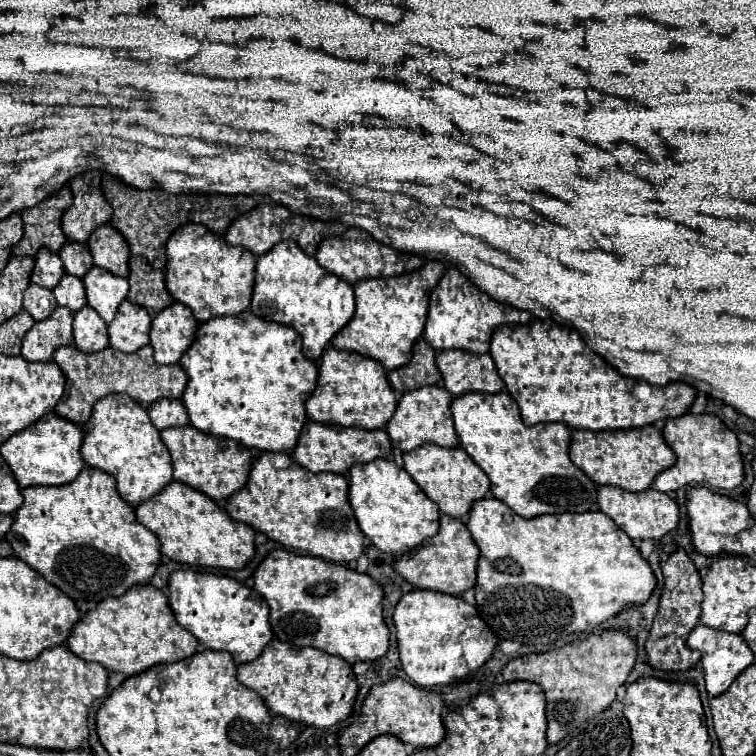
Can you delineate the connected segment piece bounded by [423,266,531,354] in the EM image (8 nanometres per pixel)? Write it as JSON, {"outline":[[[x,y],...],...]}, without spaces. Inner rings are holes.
{"outline":[[[451,266],[445,276],[439,280],[437,288],[431,292],[429,300],[429,316],[425,324],[423,338],[435,348],[435,350],[467,350],[473,354],[487,354],[491,334],[501,324],[527,324],[531,320],[531,314],[523,310],[513,310],[507,304],[499,304],[491,300],[483,290],[479,290],[465,274],[461,274],[455,266]]]}

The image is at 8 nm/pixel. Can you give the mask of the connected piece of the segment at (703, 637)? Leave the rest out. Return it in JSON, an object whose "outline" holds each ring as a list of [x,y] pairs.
{"outline":[[[697,624],[693,628],[693,632],[687,638],[687,648],[693,648],[697,652],[701,652],[701,668],[705,674],[705,688],[711,696],[719,696],[723,694],[731,682],[747,668],[755,662],[755,658],[751,656],[751,648],[747,648],[745,640],[739,634],[729,634],[723,630],[713,630],[707,628],[703,624]]]}

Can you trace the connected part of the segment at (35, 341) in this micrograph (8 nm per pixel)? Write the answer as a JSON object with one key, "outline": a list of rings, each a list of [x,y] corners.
{"outline":[[[55,308],[55,312],[37,322],[23,340],[21,356],[29,362],[51,362],[59,346],[73,344],[73,312]]]}

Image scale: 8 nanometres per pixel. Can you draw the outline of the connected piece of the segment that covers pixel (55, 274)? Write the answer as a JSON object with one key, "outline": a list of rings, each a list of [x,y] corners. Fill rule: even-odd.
{"outline":[[[41,248],[35,256],[35,270],[31,274],[31,282],[53,290],[63,278],[63,274],[65,274],[65,268],[63,268],[61,258],[55,252]]]}

